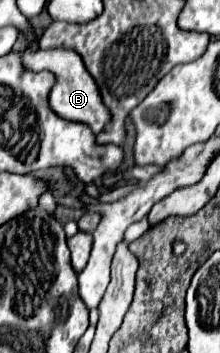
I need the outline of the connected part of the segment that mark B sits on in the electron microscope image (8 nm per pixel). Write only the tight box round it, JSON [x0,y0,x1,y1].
[24,49,112,135]

